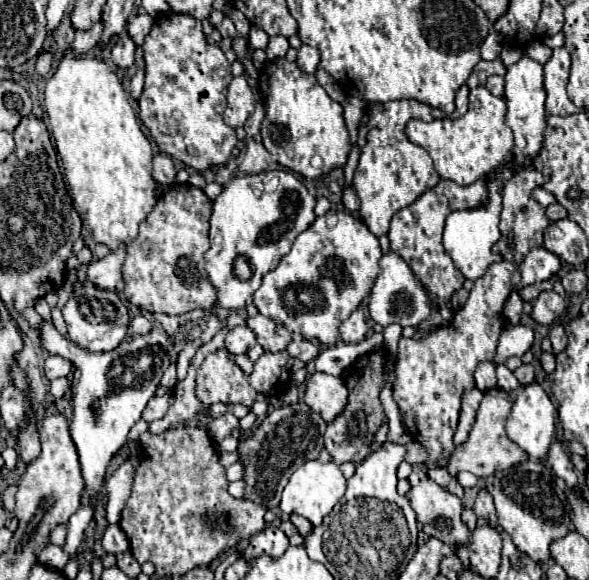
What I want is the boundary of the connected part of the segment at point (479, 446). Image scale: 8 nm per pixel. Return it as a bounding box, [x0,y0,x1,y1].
[447,388,527,478]

